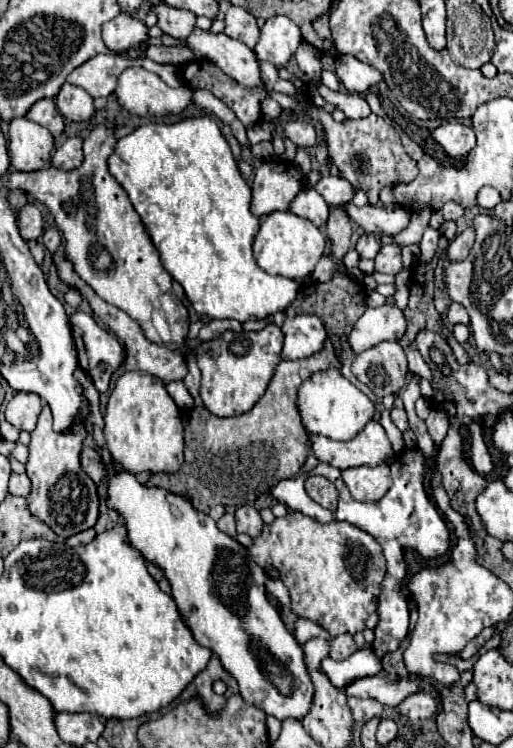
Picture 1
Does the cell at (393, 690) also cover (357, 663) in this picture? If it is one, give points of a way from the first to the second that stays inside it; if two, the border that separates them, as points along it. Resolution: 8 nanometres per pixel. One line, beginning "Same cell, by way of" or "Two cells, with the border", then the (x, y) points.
Two cells, with the border (344, 689), (347, 685), (349, 685), (349, 683), (351, 683), (351, 681), (355, 681), (355, 679), (381, 674)

